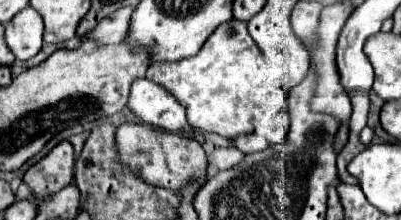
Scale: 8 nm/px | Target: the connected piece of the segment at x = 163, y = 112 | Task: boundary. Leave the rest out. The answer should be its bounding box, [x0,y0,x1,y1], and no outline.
[127,77,195,131]

